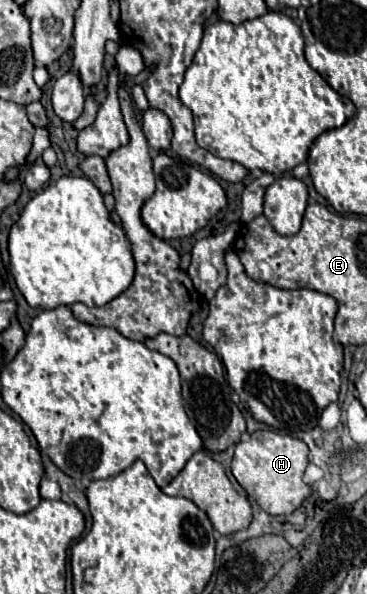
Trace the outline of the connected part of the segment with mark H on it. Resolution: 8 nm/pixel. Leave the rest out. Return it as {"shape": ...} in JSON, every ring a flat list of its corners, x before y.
{"shape":[[278,429,255,431,247,441,235,445,231,473,247,495,269,515,291,515,311,493,303,483,303,471,309,463,309,447,289,433]]}

